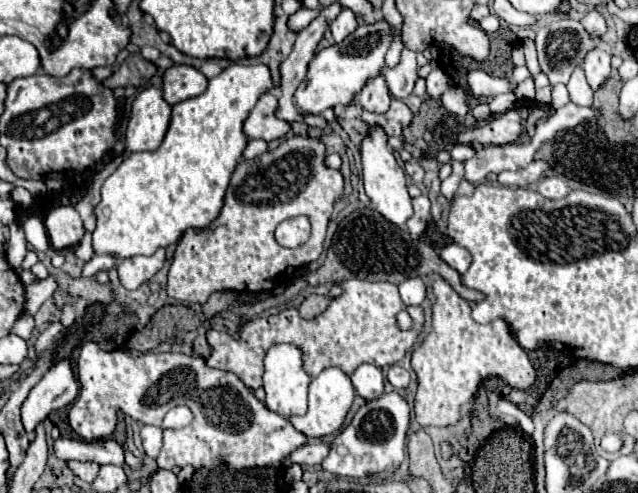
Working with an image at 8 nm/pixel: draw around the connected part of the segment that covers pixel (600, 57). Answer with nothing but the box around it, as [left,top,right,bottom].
[583,48,611,90]

